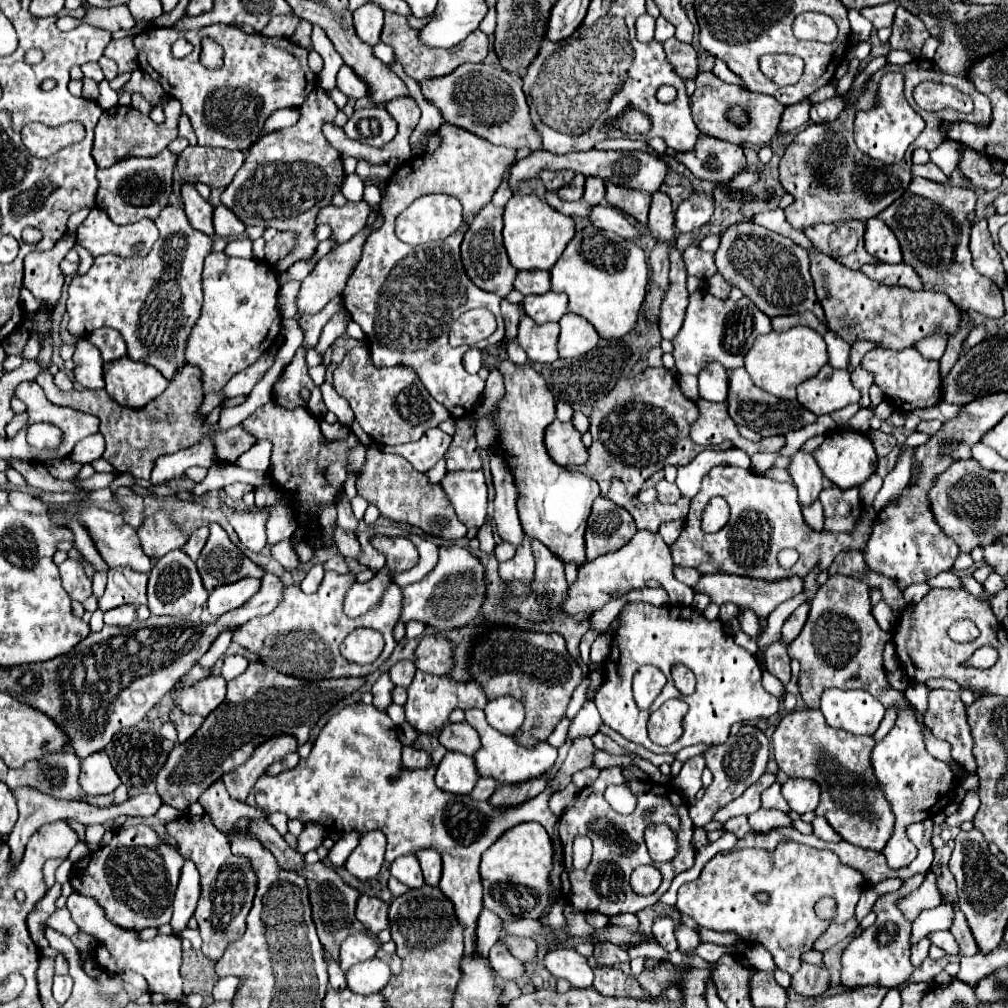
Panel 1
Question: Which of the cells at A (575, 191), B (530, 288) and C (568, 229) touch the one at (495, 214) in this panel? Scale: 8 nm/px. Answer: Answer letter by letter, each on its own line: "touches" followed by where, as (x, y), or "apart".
A: apart
B: touches (513, 279)
C: touches (503, 243)

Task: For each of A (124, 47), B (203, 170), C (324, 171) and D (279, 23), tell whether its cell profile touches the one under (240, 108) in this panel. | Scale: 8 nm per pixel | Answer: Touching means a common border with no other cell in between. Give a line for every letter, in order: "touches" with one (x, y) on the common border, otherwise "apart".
A: touches (137, 52)
B: touches (220, 147)
C: touches (307, 96)
D: touches (273, 35)

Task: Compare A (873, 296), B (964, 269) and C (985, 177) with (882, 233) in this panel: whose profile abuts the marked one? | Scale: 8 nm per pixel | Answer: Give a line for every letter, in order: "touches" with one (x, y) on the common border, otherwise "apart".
A: apart
B: touches (893, 235)
C: apart

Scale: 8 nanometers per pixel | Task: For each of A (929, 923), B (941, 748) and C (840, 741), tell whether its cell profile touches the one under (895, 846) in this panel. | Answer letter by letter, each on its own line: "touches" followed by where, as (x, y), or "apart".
A: apart
B: touches (929, 752)
C: touches (884, 794)

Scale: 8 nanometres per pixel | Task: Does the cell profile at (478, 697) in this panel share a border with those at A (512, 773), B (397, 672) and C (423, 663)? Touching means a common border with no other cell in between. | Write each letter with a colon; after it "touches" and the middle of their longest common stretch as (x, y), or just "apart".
A: touches (474, 707)
B: touches (412, 679)
C: touches (431, 673)

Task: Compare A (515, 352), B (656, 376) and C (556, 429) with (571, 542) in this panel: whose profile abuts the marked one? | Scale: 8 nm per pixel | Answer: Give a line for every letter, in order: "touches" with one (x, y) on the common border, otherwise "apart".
A: touches (516, 363)
B: touches (588, 476)
C: touches (546, 448)

